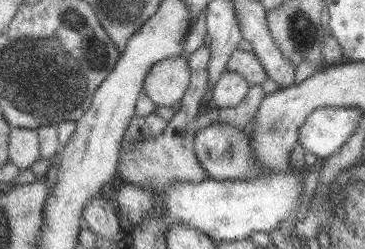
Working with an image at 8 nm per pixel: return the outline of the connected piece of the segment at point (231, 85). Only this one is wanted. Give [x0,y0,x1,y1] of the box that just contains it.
[207,70,249,109]

